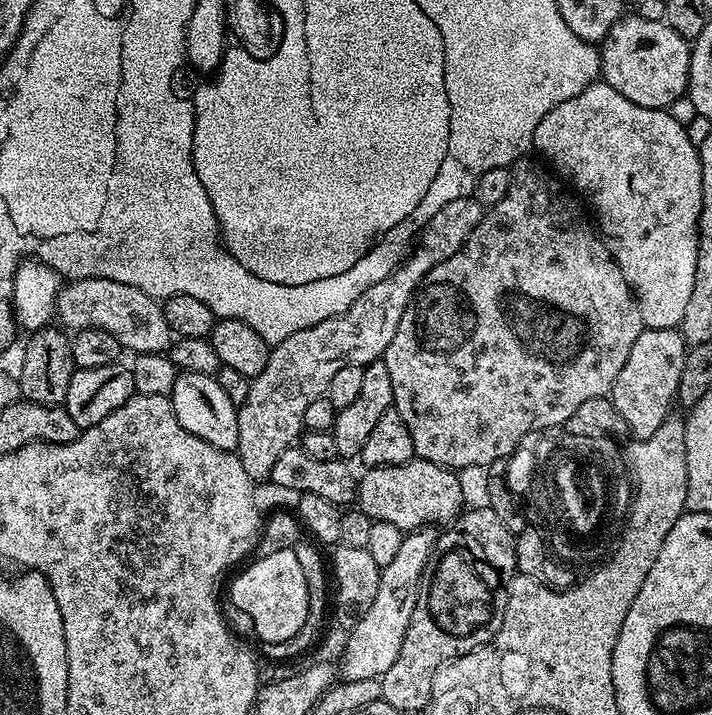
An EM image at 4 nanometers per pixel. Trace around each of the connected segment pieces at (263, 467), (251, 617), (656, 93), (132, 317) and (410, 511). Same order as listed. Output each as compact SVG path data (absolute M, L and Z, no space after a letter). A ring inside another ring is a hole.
M471 196L446 202L446 206L442 206L442 210L438 210L438 214L434 214L422 229L418 237L421 248L417 247L400 267L382 282L374 282L370 290L358 294L356 301L341 316L326 318L326 322L318 322L318 326L298 330L298 334L290 334L290 338L269 351L262 374L251 377L250 394L246 394L246 402L238 406L238 446L235 453L252 481L267 481L282 450L299 441L305 431L306 406L310 406L314 398L327 393L330 378L334 378L336 371L347 364L366 365L383 357L420 282L431 268L438 266L438 262L460 252L460 247L484 214L485 209Z
M291 548L265 556L257 555L255 559L249 568L241 567L241 572L233 578L232 604L252 623L258 639L279 646L297 636L306 622L306 577L303 576L302 565Z
M635 14L628 15L616 21L599 45L603 83L614 86L618 94L630 98L630 102L638 102L638 106L667 110L678 97L685 95L688 91L688 71L692 57L689 41L678 35L664 20L650 22Z
M110 278L68 280L56 299L56 316L65 329L84 332L87 328L102 330L118 338L121 349L129 353L163 352L174 343L174 333L164 317L164 309L153 297L134 286L114 282Z
M414 458L402 466L386 466L385 468L368 468L365 476L359 477L356 486L356 500L358 506L373 521L394 522L403 532L415 532L417 528L436 526L439 520L448 522L461 511L460 503L464 500L464 492L460 489L460 480L455 471L443 468L429 460Z

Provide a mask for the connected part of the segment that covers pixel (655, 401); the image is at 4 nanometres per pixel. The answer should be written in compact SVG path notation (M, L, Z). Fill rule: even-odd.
M645 328L638 334L638 342L634 342L626 366L618 370L618 378L610 393L618 414L626 418L628 431L636 440L650 438L650 434L654 434L673 411L685 355L684 337L677 329Z

